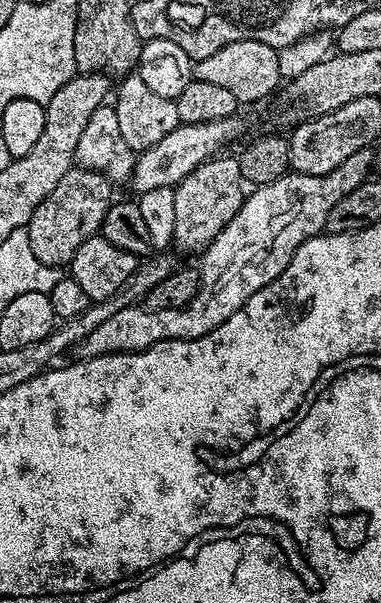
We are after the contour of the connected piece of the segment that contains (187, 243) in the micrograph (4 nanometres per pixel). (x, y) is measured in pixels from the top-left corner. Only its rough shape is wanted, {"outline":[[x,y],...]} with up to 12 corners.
{"outline":[[238,157],[174,187],[176,247],[203,250],[245,197]]}

